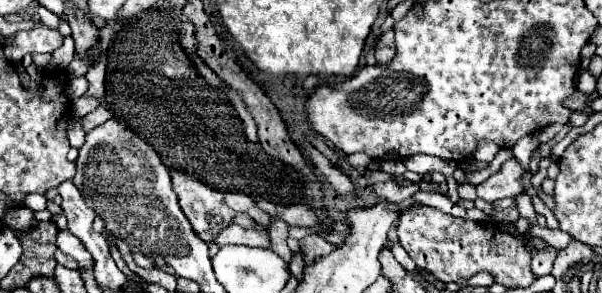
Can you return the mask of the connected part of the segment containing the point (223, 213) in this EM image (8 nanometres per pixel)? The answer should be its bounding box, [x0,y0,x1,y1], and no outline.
[172,171,236,243]

